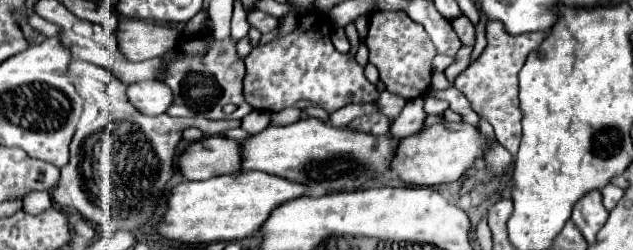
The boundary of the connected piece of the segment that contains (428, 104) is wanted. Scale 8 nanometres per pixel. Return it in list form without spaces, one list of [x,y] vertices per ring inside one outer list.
[[[425,97],[425,113],[427,115],[443,115],[443,111],[447,107],[449,105],[445,101],[437,101],[437,99],[431,99],[431,97]]]

